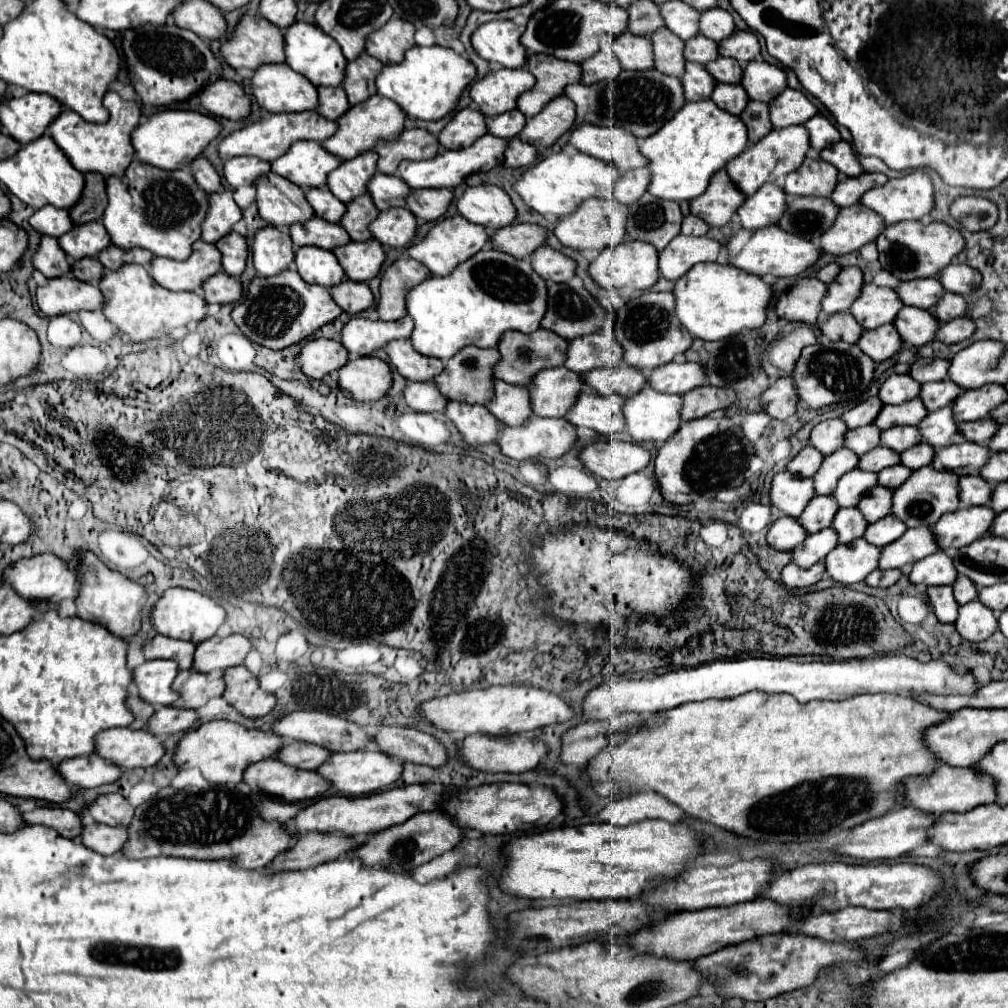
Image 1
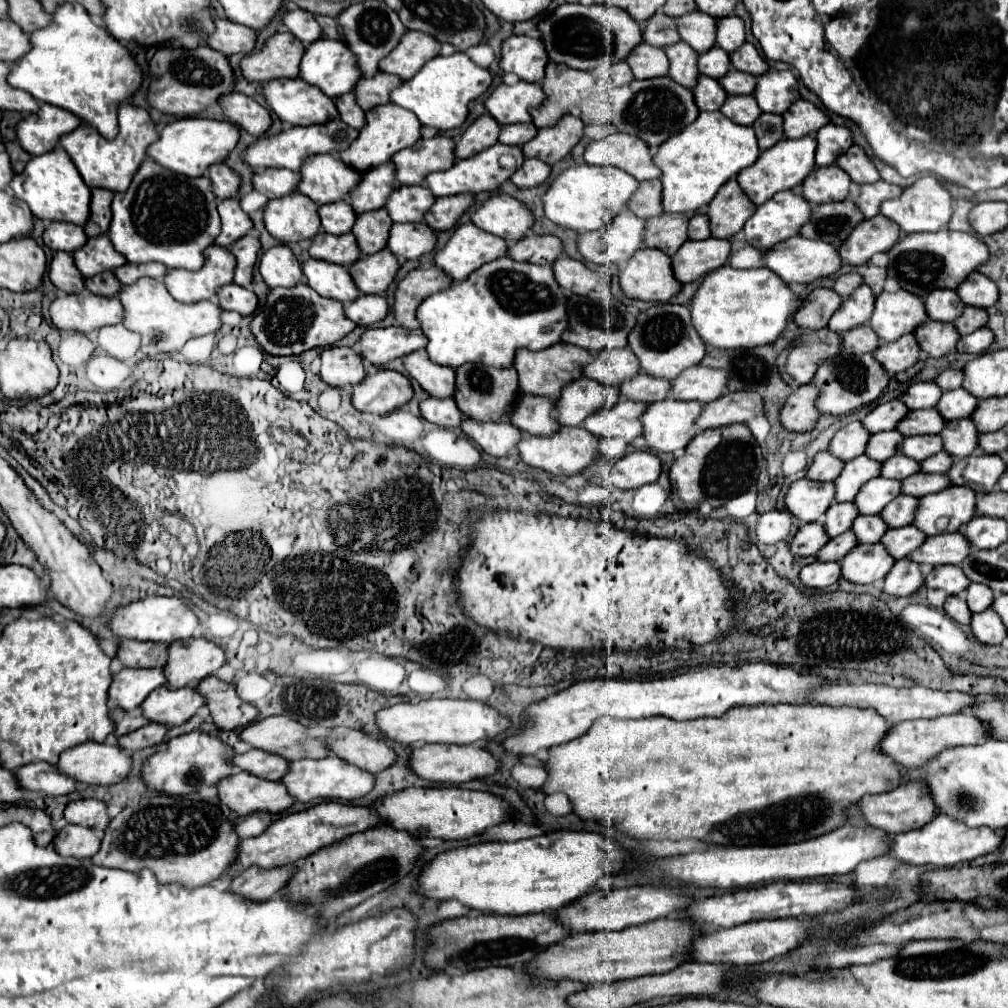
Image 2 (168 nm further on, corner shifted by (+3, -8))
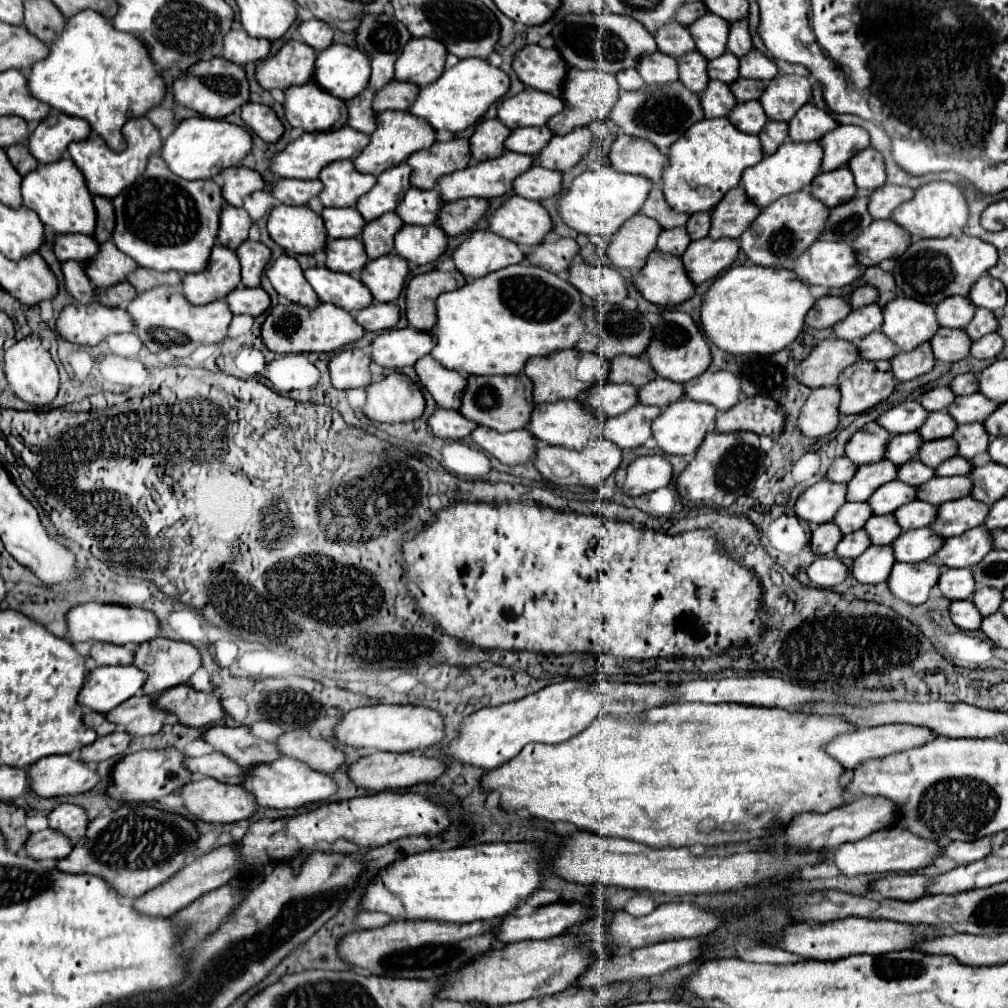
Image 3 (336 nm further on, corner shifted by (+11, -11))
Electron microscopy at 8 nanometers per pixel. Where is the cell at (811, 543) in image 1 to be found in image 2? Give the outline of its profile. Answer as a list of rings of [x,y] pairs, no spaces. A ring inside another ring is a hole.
[[[848,530],[846,534],[840,534],[838,538],[832,538],[820,552],[818,552],[818,560],[828,562],[828,560],[842,560],[852,548],[858,546],[856,534],[852,530]]]

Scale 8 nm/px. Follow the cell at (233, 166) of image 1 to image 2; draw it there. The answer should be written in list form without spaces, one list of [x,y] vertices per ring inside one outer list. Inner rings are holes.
[[[268,168],[254,174],[254,190],[266,194],[268,198],[282,198],[298,190],[300,174],[284,168]]]

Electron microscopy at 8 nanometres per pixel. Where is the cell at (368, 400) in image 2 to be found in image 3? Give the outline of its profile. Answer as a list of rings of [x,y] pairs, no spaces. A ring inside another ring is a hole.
[[[390,371],[366,387],[364,415],[380,423],[402,423],[418,419],[424,411],[424,397],[410,377]]]

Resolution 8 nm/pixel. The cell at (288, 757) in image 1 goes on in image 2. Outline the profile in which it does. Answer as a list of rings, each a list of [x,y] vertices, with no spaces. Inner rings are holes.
[[[256,748],[244,754],[234,754],[230,758],[230,764],[238,770],[244,770],[264,780],[280,780],[288,768],[288,760],[284,760],[282,756],[266,754],[264,750],[256,750]]]

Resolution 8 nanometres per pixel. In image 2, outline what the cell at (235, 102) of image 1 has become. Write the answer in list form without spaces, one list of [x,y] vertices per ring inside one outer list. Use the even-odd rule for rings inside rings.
[[[230,92],[230,96],[222,96],[220,108],[232,124],[240,126],[252,136],[262,136],[272,126],[270,112],[254,98],[244,96],[240,92]]]

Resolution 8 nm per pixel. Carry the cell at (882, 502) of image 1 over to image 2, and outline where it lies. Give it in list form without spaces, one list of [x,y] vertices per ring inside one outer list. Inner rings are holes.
[[[900,494],[898,498],[894,498],[894,500],[886,506],[886,510],[882,510],[882,518],[886,518],[886,524],[888,524],[890,528],[910,526],[910,524],[914,522],[916,508],[918,508],[918,498]]]

